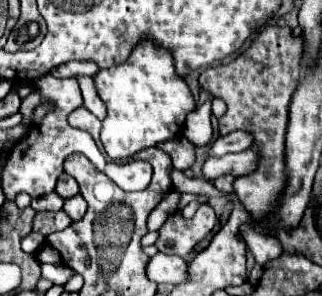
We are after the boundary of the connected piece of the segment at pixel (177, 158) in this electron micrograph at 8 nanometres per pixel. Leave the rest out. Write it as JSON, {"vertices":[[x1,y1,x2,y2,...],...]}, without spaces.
{"vertices":[[177,134,171,140,157,144,157,148,161,148,163,152,167,152,171,156,173,166,177,170,187,170,195,160,195,148,183,134]]}

